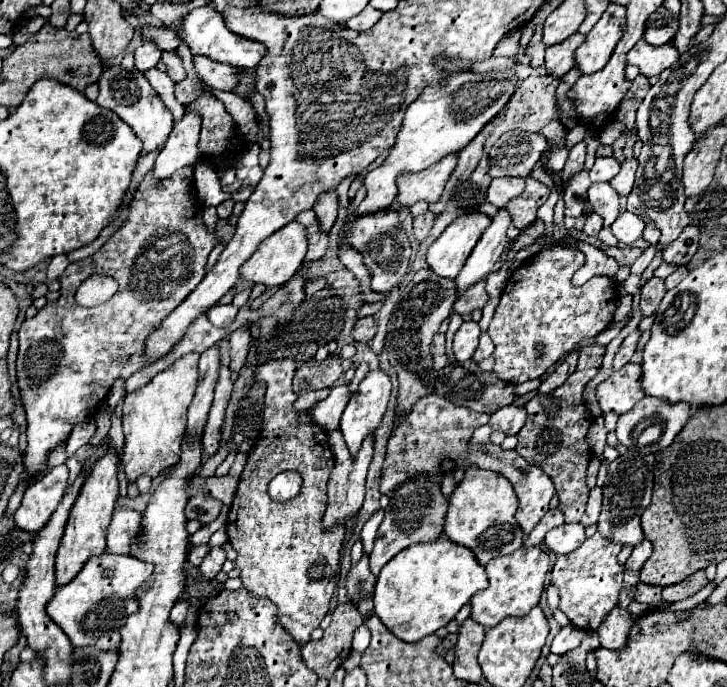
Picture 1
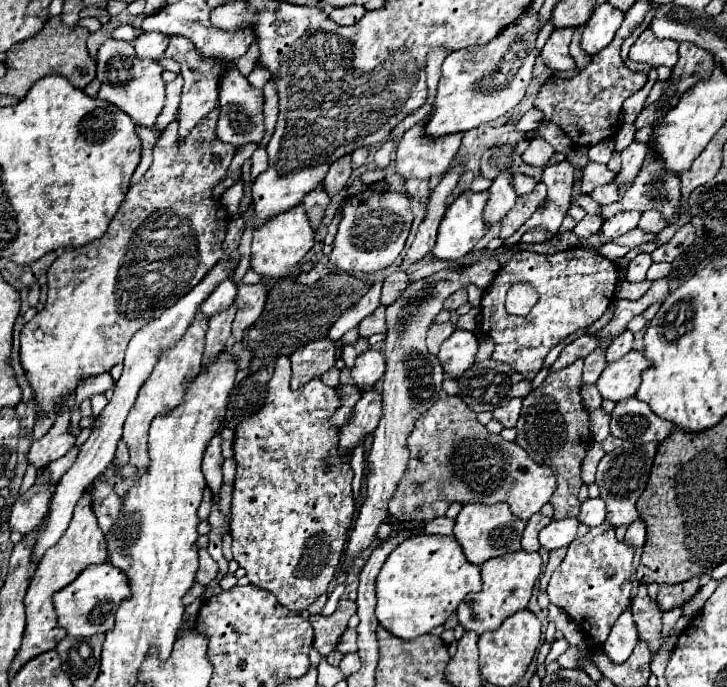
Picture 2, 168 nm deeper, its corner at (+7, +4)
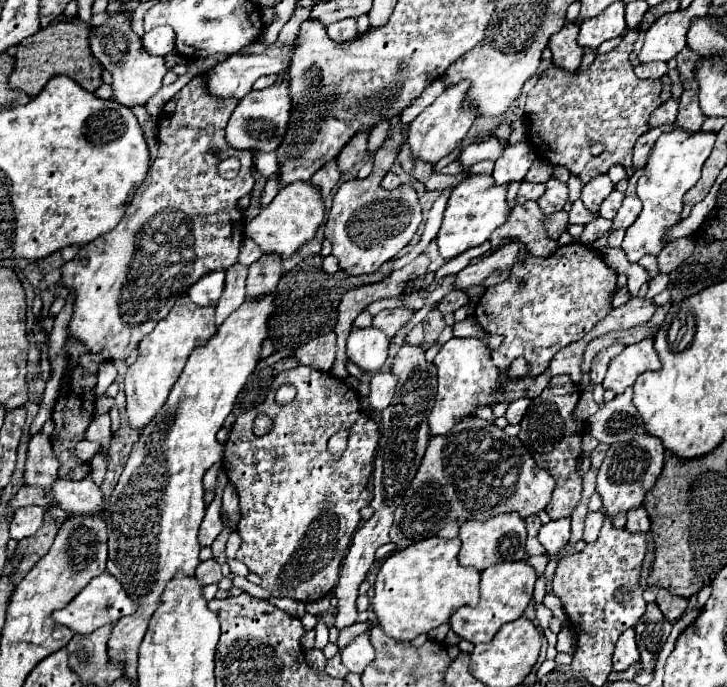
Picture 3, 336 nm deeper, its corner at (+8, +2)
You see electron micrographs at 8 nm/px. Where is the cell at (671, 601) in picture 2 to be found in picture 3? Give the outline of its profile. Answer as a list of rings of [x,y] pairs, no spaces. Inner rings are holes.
[[[659,589],[659,593],[657,593],[657,605],[659,605],[661,613],[669,621],[675,621],[687,609],[687,599],[679,597],[679,595],[673,595],[673,593],[665,591],[665,589]]]

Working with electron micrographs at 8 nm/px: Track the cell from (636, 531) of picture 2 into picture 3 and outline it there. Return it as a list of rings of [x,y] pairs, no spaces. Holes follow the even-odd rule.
[[[643,507],[639,509],[633,509],[631,513],[627,513],[627,525],[625,529],[629,533],[647,533],[649,531],[649,517],[647,517],[647,511]]]

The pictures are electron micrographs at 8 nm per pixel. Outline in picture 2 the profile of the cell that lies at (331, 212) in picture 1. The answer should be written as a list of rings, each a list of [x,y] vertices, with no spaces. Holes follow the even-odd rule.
[[[344,155],[344,159],[338,159],[336,163],[332,163],[332,167],[328,169],[328,175],[324,179],[326,185],[326,193],[332,197],[338,191],[342,191],[348,183],[352,175],[352,165],[350,165],[350,155]]]

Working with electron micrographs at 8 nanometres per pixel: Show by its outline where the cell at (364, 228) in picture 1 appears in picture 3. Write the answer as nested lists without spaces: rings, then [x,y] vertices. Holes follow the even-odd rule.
[[[395,125],[393,137],[387,139],[387,143],[375,153],[373,173],[363,181],[345,181],[335,193],[333,207],[325,223],[325,237],[333,243],[333,257],[339,261],[339,267],[349,275],[373,273],[383,263],[391,261],[413,239],[421,223],[421,207],[413,187],[401,185],[393,191],[387,191],[379,185],[381,177],[391,169],[401,141],[401,125]]]

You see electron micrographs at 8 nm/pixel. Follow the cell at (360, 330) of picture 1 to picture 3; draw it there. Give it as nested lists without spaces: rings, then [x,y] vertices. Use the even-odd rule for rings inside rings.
[[[383,309],[373,317],[373,327],[381,329],[387,337],[393,337],[413,315],[413,309]]]

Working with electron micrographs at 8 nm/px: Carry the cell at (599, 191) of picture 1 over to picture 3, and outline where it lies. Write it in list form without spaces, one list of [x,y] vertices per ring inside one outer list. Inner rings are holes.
[[[613,191],[603,203],[601,203],[601,209],[599,209],[599,213],[601,213],[601,217],[605,217],[605,219],[613,219],[615,217],[615,213],[619,211],[619,207],[621,207],[621,201],[623,201],[623,193],[619,193],[619,191]]]

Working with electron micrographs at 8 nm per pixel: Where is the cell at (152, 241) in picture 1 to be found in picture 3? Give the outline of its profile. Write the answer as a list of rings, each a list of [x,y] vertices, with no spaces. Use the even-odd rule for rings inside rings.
[[[189,81],[159,113],[159,155],[137,187],[119,225],[111,233],[81,247],[75,259],[63,263],[61,283],[69,291],[75,291],[75,305],[67,331],[83,343],[91,355],[127,359],[137,349],[139,341],[167,317],[175,301],[185,295],[193,283],[207,273],[225,271],[229,265],[237,263],[243,241],[243,217],[237,211],[237,201],[253,189],[255,179],[251,175],[253,153],[231,149],[225,143],[225,125],[233,109],[235,99],[215,101],[215,97],[207,97],[195,81]],[[231,155],[241,161],[239,175],[235,179],[221,179],[217,175],[217,163]]]

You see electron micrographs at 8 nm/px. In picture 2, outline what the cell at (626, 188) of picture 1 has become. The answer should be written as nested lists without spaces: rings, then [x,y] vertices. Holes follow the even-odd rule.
[[[632,143],[630,147],[626,147],[622,151],[622,171],[616,175],[616,183],[628,183],[628,181],[634,181],[634,177],[640,173],[640,167],[646,159],[646,153],[648,153],[648,145],[646,143]]]

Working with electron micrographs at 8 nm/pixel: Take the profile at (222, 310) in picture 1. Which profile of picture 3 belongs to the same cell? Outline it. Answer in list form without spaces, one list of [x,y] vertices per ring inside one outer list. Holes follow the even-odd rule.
[[[219,271],[219,273],[211,273],[211,277],[203,277],[203,281],[197,281],[189,289],[189,297],[193,303],[201,307],[209,307],[209,305],[215,307],[223,289],[225,289],[225,271]]]

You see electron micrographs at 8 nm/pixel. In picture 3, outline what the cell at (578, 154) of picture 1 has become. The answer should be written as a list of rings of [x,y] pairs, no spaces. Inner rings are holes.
[[[551,177],[547,183],[545,183],[545,193],[543,197],[537,199],[543,215],[551,215],[555,211],[561,211],[563,205],[567,203],[567,183]]]

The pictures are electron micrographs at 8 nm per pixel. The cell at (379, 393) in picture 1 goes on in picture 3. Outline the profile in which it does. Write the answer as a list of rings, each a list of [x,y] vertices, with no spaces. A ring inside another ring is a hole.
[[[357,329],[347,339],[347,357],[365,373],[377,373],[387,359],[387,347],[389,337],[379,333],[379,329]]]

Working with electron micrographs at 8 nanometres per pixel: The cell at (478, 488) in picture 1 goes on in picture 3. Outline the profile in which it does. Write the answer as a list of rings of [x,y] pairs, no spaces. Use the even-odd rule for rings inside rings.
[[[503,513],[495,515],[487,521],[475,521],[467,519],[459,529],[461,539],[461,553],[459,561],[465,567],[475,567],[477,571],[487,569],[489,565],[501,563],[501,561],[519,561],[525,559],[525,521],[519,517],[519,513]]]

